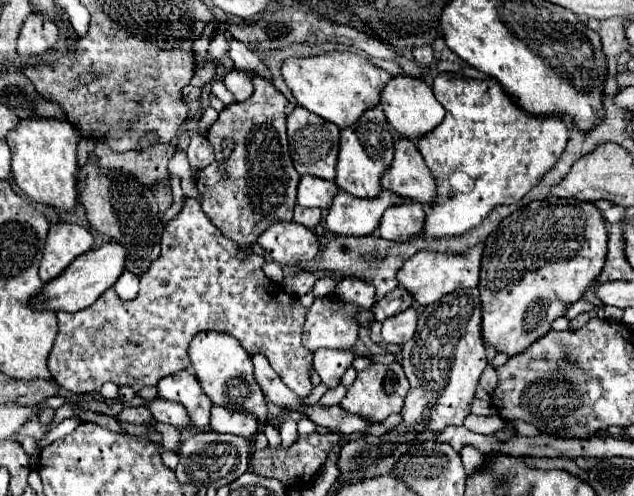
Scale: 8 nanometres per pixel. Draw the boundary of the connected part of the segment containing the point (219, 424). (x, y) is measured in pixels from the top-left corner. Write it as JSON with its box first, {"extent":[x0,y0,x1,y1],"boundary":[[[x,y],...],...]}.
{"extent":[210,407,258,437],"boundary":[[[212,407],[210,427],[218,433],[232,433],[240,437],[254,437],[258,433],[258,421],[250,413],[238,413],[224,407]]]}

